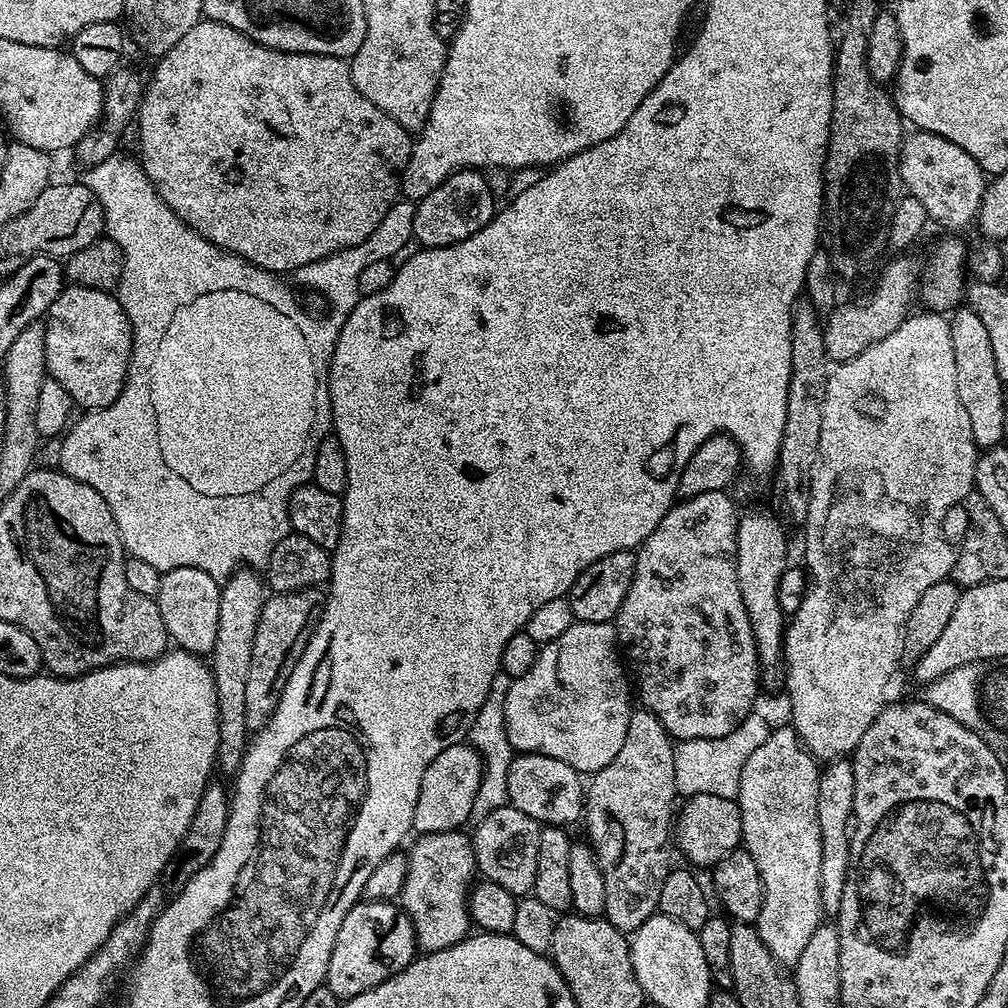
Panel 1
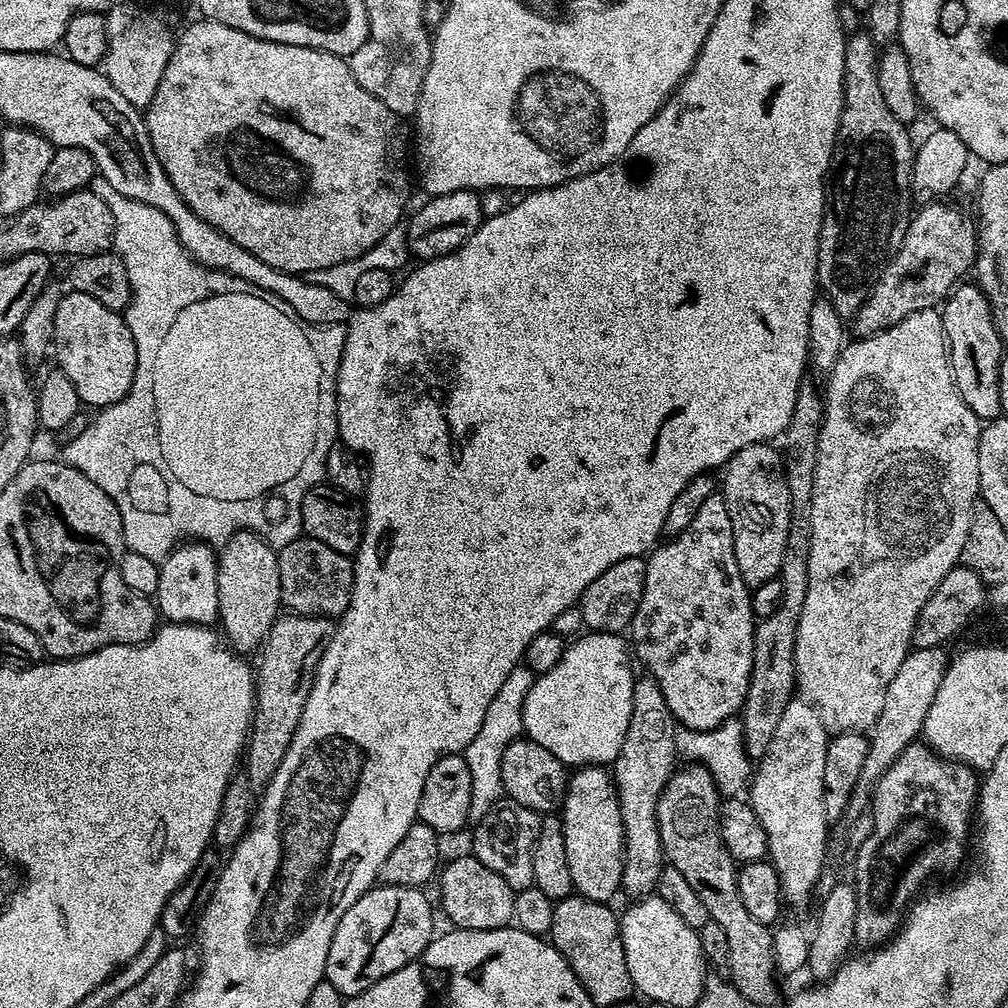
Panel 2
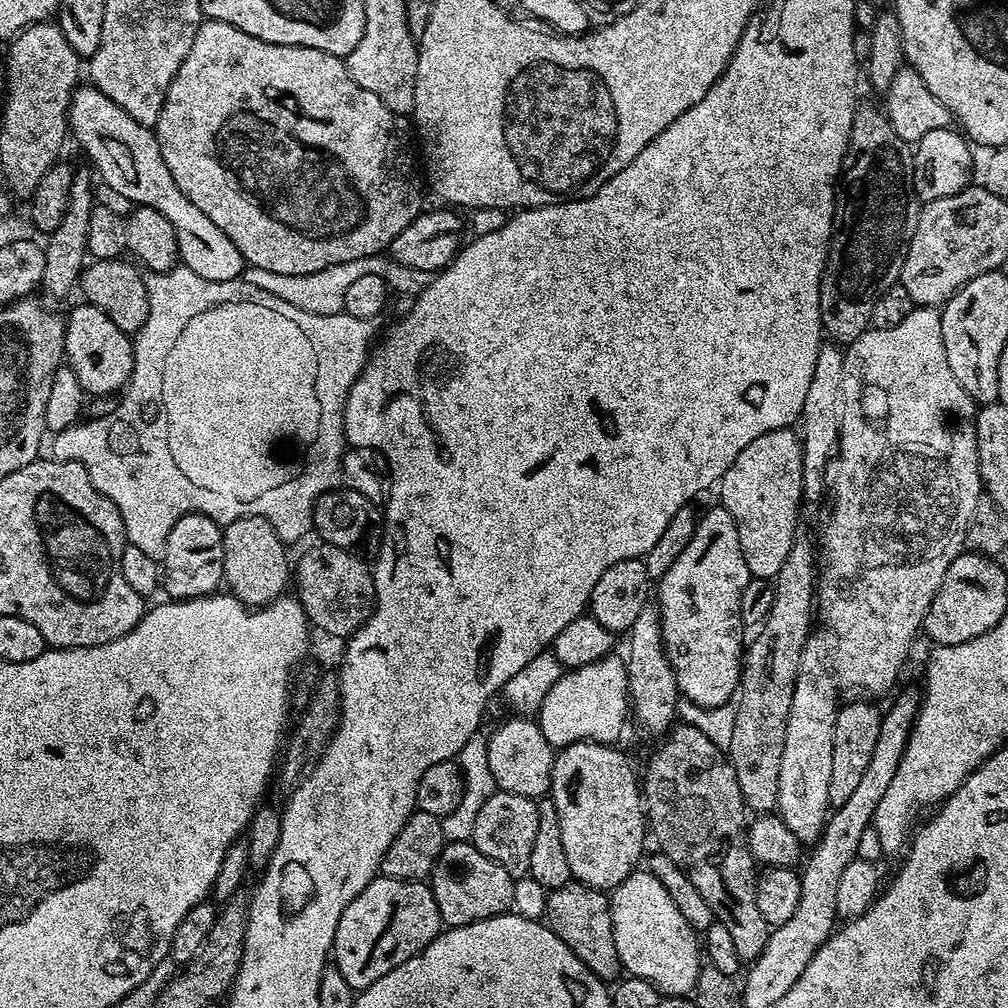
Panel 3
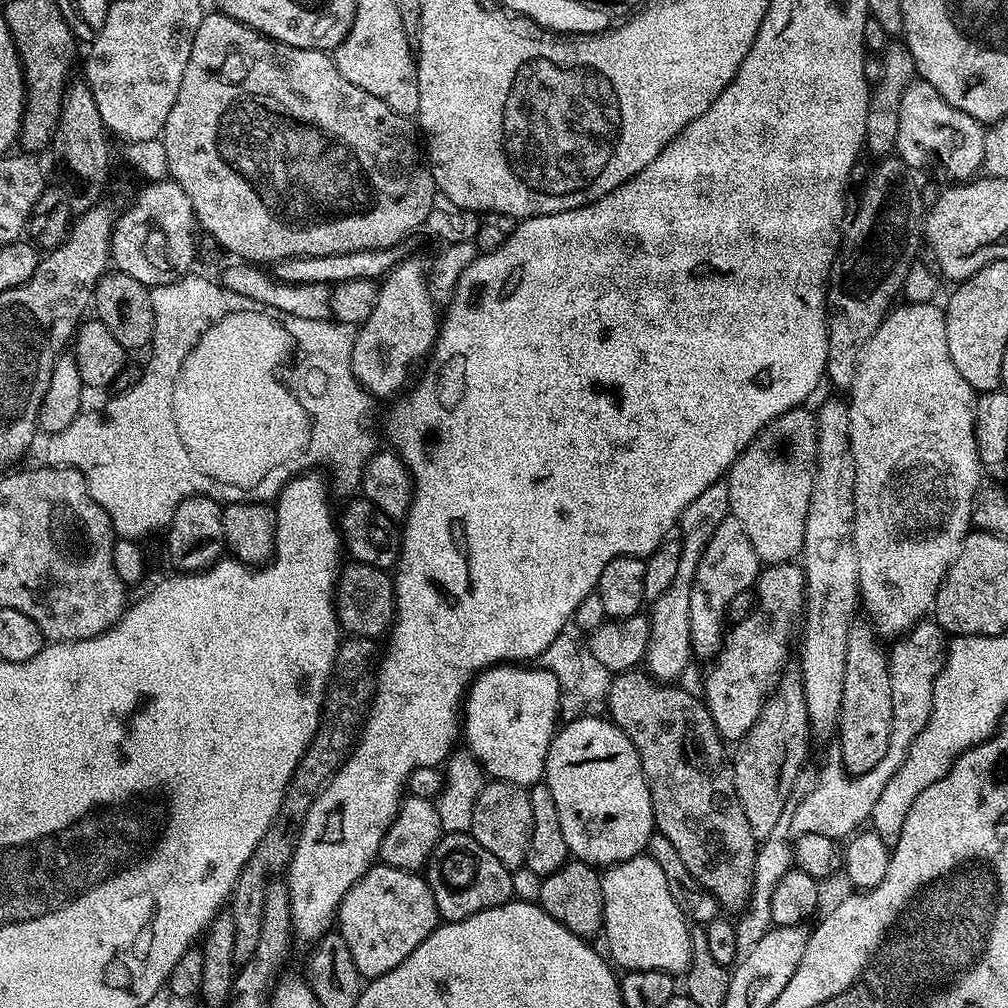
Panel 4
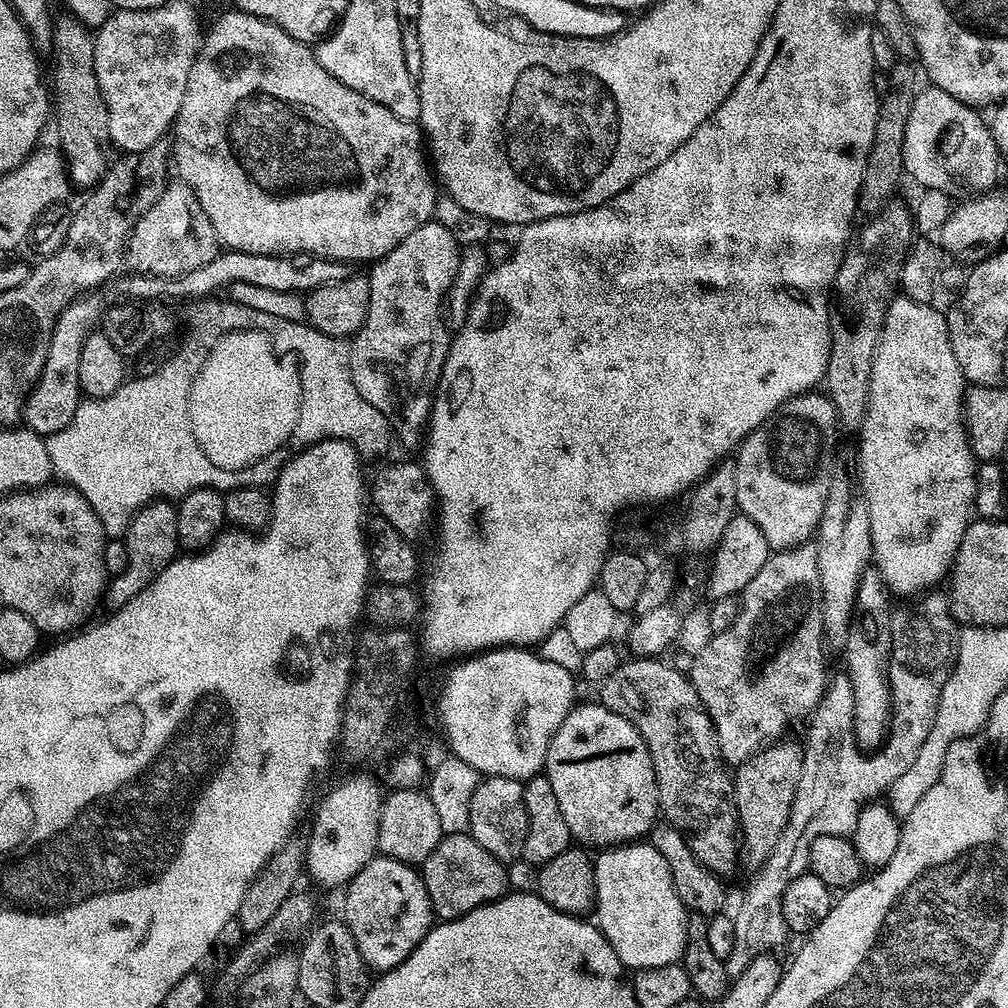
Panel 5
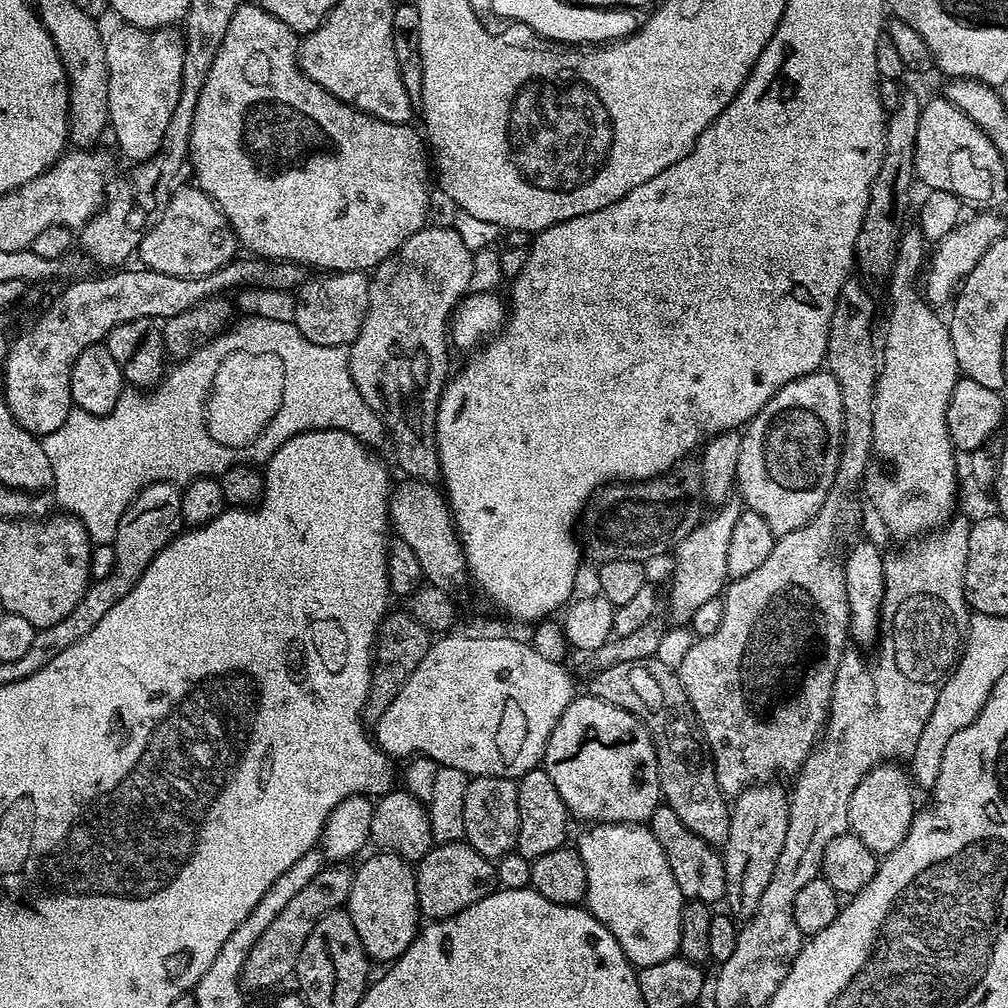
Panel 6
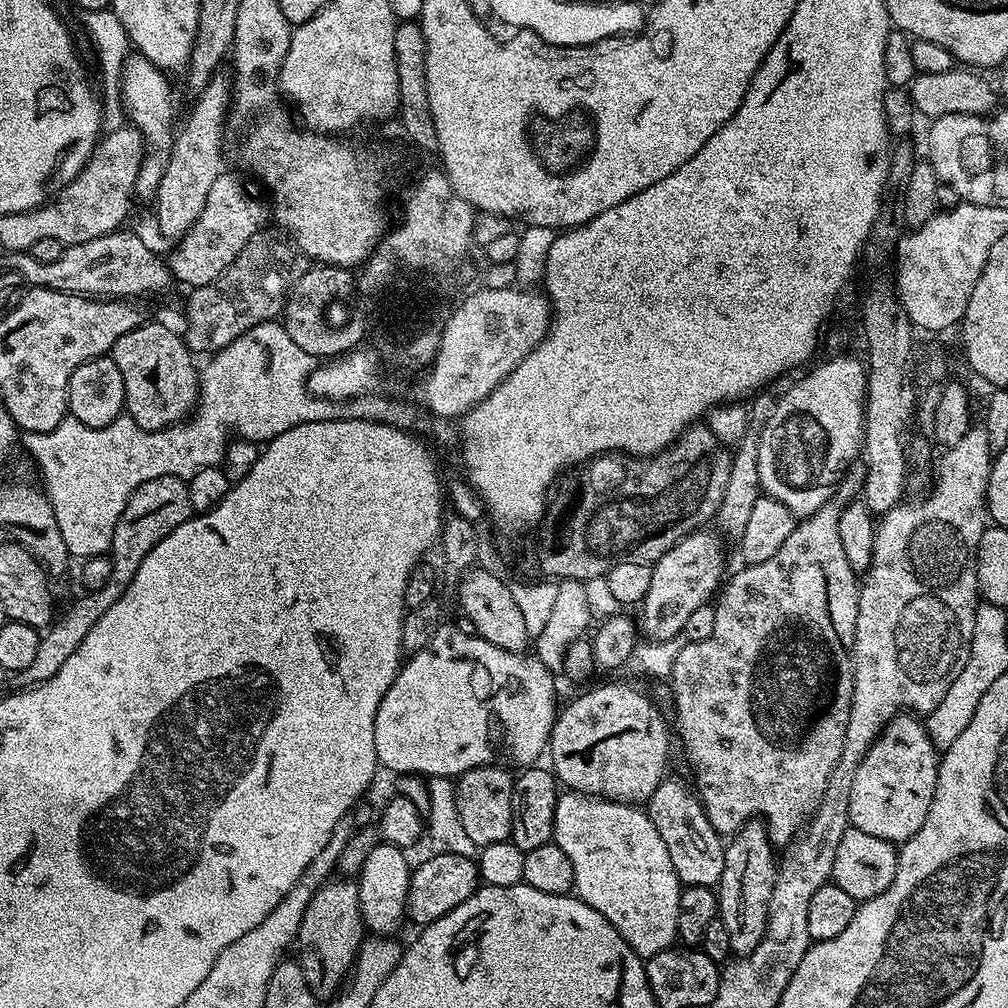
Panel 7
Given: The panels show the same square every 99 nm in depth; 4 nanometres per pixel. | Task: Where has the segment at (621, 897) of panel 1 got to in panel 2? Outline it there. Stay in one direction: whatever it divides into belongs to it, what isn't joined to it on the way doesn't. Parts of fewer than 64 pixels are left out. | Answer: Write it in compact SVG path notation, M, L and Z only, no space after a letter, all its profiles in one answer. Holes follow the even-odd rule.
M643 679L633 683L630 726L626 726L626 738L622 738L618 758L610 765L624 823L624 869L620 886L632 898L649 895L660 883L660 870L666 861L662 838L658 834L658 798L678 767L675 746L677 722L670 714L670 706L666 706L666 698L662 698L662 690L656 681Z

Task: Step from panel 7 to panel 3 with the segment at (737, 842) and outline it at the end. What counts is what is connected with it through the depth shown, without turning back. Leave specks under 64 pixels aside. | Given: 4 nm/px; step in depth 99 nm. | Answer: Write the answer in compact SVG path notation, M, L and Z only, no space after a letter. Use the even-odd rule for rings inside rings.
M804 526L797 527L790 554L782 570L774 577L774 606L765 618L760 632L749 639L740 674L738 699L735 701L734 732L726 755L734 766L745 805L753 813L768 814L776 807L778 766L782 766L782 746L786 742L786 722L802 654L809 647L808 631L812 628L814 601L818 596L818 544L812 541Z

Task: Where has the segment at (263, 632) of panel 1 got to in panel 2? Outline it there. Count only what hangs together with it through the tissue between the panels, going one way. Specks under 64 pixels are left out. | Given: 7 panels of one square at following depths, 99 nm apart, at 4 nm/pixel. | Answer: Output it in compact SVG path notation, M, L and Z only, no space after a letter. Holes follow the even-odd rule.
M295 614L281 615L268 631L259 653L260 665L257 663L254 668L256 707L252 713L251 732L246 745L246 763L242 768L254 790L266 787L274 770L278 770L282 758L286 756L286 750L294 738L294 730L302 718L308 691L312 689L316 667L333 631L333 621L327 616Z

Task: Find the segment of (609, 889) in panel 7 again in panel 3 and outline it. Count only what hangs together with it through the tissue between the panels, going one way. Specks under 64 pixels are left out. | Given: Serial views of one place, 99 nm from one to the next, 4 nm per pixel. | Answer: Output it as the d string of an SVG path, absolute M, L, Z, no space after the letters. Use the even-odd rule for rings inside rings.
M647 870L631 872L617 888L612 889L610 903L614 946L618 950L621 969L627 975L646 978L665 997L687 997L695 989L696 979L702 967L702 944L698 933L688 925L686 918L682 918L678 906L674 906L670 894L666 894L662 882L658 882L658 878L654 878L654 874Z

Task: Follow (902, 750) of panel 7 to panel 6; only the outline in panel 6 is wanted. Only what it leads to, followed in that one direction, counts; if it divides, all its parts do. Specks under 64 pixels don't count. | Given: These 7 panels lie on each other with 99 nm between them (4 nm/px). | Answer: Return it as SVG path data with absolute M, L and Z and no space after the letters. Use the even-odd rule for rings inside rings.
M892 762L879 764L870 769L866 778L858 782L854 794L850 794L850 806L848 807L848 826L852 835L858 837L863 845L877 857L889 856L898 846L902 846L902 838L912 825L912 817L918 811L918 803L912 797L914 784L909 773L904 772Z

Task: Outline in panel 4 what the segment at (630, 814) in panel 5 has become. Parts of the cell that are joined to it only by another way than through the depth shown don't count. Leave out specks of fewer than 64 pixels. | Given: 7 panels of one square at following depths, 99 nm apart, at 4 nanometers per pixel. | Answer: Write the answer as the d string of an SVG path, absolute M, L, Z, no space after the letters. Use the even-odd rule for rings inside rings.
M601 716L572 720L557 731L546 754L544 780L558 805L558 822L562 822L569 853L584 864L611 866L639 856L647 849L648 839L654 834L654 810L634 742L611 719Z

